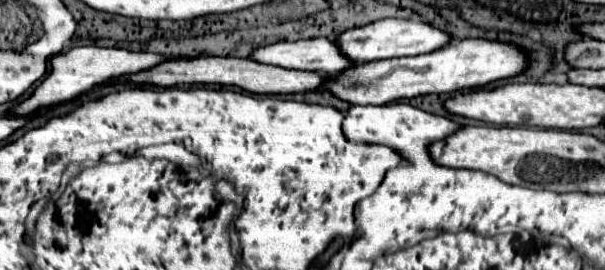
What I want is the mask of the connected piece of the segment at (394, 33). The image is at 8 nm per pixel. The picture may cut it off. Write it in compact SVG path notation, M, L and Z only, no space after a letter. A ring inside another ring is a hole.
M382 19L374 21L364 27L356 27L344 31L338 39L342 53L354 59L354 63L366 61L380 61L380 59L394 59L394 57L414 57L422 53L432 53L440 47L446 47L452 41L452 35L426 23L420 19Z

